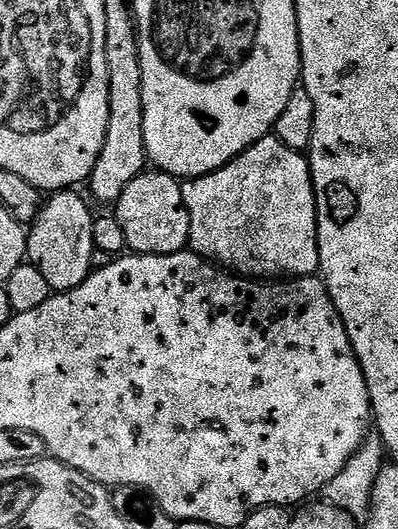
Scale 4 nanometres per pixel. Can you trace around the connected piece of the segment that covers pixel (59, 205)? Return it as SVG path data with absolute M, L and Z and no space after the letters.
M68 189L52 194L29 227L27 259L45 276L45 281L49 281L55 293L77 289L77 285L81 285L92 273L90 262L95 251L93 225L96 216L91 215L87 208L88 200L83 200L79 193L78 190Z

